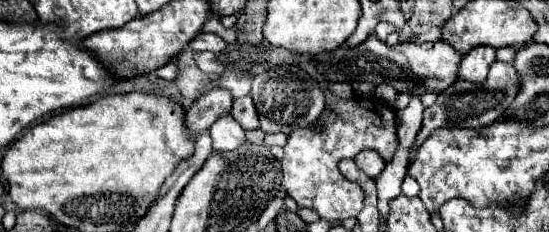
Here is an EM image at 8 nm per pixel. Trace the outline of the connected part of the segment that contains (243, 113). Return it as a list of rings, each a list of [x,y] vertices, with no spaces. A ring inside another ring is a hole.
[[[244,96],[244,98],[238,98],[232,106],[232,112],[234,120],[244,128],[244,130],[256,130],[258,128],[258,114],[256,114],[256,108],[254,108],[254,102],[250,96]]]

